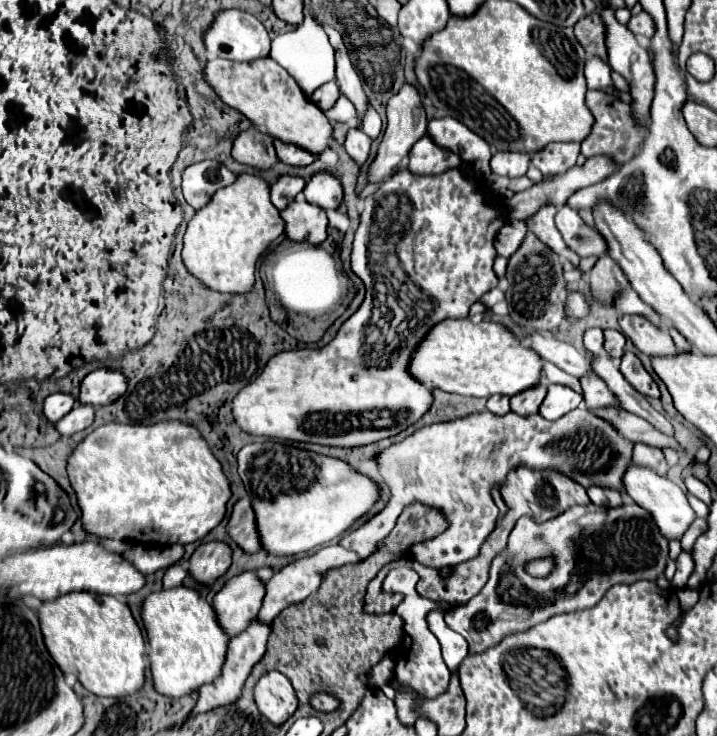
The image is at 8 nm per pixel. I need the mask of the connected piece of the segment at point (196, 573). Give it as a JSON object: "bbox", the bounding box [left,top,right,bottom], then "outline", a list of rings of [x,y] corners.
{"bbox":[188,542,232,586],"outline":[[[222,542],[200,544],[188,560],[188,574],[204,586],[214,584],[226,574],[232,562],[232,550]]]}

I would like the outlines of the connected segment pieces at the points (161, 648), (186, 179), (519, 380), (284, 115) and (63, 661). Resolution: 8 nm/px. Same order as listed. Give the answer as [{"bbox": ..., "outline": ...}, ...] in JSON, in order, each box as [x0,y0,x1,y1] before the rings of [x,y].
[{"bbox":[140,586,230,700],"outline":[[[180,586],[154,592],[144,600],[140,616],[150,644],[150,676],[158,694],[176,700],[220,674],[230,638],[218,626],[214,608],[200,600],[196,590]]]},{"bbox":[182,160,236,208],"outline":[[[202,160],[190,164],[182,172],[182,194],[192,208],[202,208],[212,198],[212,192],[232,184],[236,176],[216,160]]]},{"bbox":[408,318,542,396],"outline":[[[468,318],[442,320],[420,342],[420,348],[412,352],[408,372],[412,372],[412,376],[416,376],[416,380],[428,388],[440,388],[460,396],[514,396],[540,384],[542,358],[500,324],[482,320],[474,326]]]},{"bbox":[204,56,332,154],"outline":[[[268,56],[252,62],[232,62],[220,58],[208,60],[204,66],[204,80],[208,80],[216,96],[226,106],[244,114],[256,128],[260,128],[260,132],[264,128],[270,136],[280,138],[282,142],[290,142],[312,154],[320,154],[332,136],[328,118],[304,96],[294,78]]]},{"bbox":[36,592,146,696],"outline":[[[68,592],[68,596],[60,596],[56,600],[42,602],[36,610],[40,616],[40,632],[44,636],[44,646],[48,654],[56,662],[56,666],[68,674],[76,674],[78,682],[96,696],[128,696],[136,692],[144,684],[144,670],[146,670],[146,642],[132,618],[130,608],[126,602],[118,600],[116,596],[104,596],[96,592]]]}]

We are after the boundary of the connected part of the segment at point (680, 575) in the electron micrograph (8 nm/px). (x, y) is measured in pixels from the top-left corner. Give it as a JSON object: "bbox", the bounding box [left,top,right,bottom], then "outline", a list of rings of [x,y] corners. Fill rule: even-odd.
{"bbox":[672,550,694,588],"outline":[[[682,550],[680,556],[676,558],[676,574],[672,578],[674,588],[684,588],[688,582],[688,576],[692,574],[694,560],[692,560],[692,550]]]}

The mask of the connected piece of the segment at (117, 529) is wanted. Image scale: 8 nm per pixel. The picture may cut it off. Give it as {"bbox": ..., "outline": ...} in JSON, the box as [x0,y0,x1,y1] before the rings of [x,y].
{"bbox":[66,422,230,544],"outline":[[[110,422],[104,424],[100,428],[96,428],[94,432],[90,432],[72,452],[72,456],[68,458],[66,464],[66,472],[70,478],[70,484],[78,496],[78,506],[82,510],[82,526],[88,534],[94,534],[98,538],[114,538],[114,540],[130,540],[130,542],[156,542],[156,544],[190,544],[190,542],[198,542],[202,540],[212,528],[216,528],[224,514],[226,514],[226,502],[230,500],[230,484],[222,472],[220,462],[216,460],[216,456],[210,452],[206,440],[200,436],[200,432],[194,426],[182,424],[182,422],[160,422],[160,424],[152,424],[152,426],[144,426],[144,424],[118,424],[118,422]]]}

